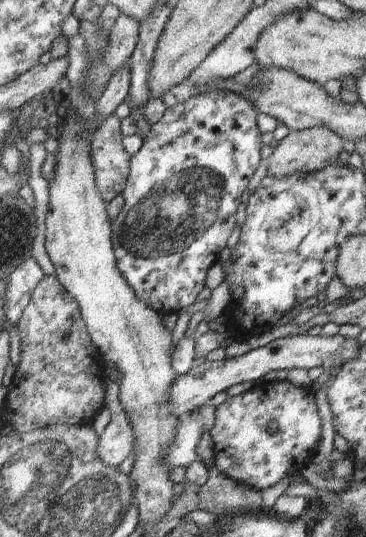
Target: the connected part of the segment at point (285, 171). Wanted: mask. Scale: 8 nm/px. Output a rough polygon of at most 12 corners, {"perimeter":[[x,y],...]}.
{"perimeter":[[327,127],[290,132],[268,158],[268,176],[336,164],[344,140]]}

